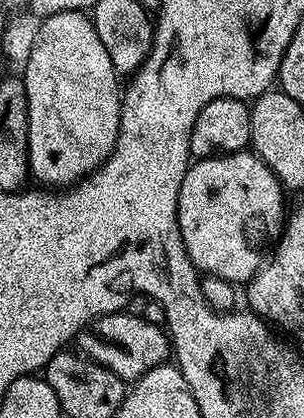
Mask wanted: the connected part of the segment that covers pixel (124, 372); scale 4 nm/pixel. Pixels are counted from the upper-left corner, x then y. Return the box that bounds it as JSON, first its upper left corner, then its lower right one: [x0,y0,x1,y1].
[74,311,170,381]

